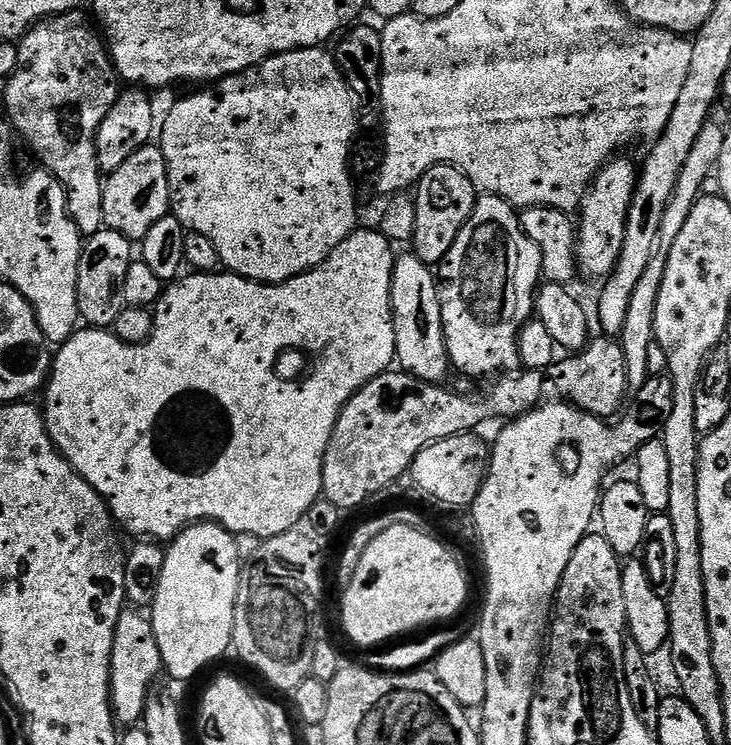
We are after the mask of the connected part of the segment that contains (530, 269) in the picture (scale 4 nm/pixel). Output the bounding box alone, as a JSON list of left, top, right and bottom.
[438,195,542,378]

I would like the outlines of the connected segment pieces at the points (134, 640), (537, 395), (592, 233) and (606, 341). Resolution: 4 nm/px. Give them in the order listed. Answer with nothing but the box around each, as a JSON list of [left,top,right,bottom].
[[110,606,164,726],[323,369,545,510],[576,158,638,277],[546,337,629,420]]

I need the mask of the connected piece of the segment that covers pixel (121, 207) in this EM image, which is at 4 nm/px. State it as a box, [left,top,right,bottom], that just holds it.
[102,143,171,242]

